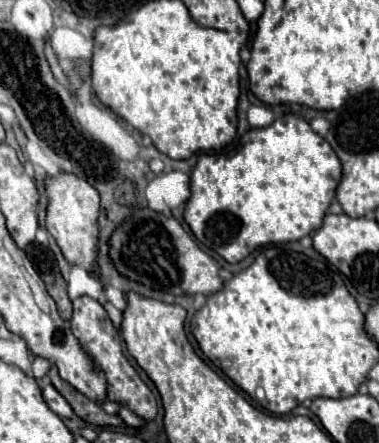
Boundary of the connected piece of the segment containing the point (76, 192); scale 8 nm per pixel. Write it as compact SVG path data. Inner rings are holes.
M60 172L58 176L46 176L44 180L48 206L46 206L46 228L62 248L62 254L70 264L78 264L90 274L96 274L96 248L98 248L98 210L100 196L98 190L72 172Z

